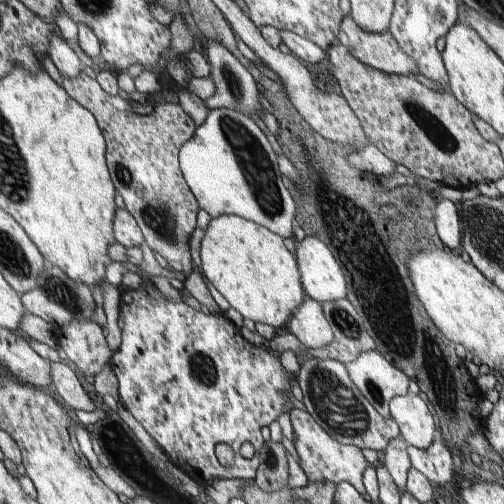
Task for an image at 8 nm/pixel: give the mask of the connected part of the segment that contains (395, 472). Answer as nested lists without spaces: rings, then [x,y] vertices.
[[[396,437],[381,453],[383,465],[402,492],[406,490],[407,474],[412,468],[409,446],[404,437]]]

